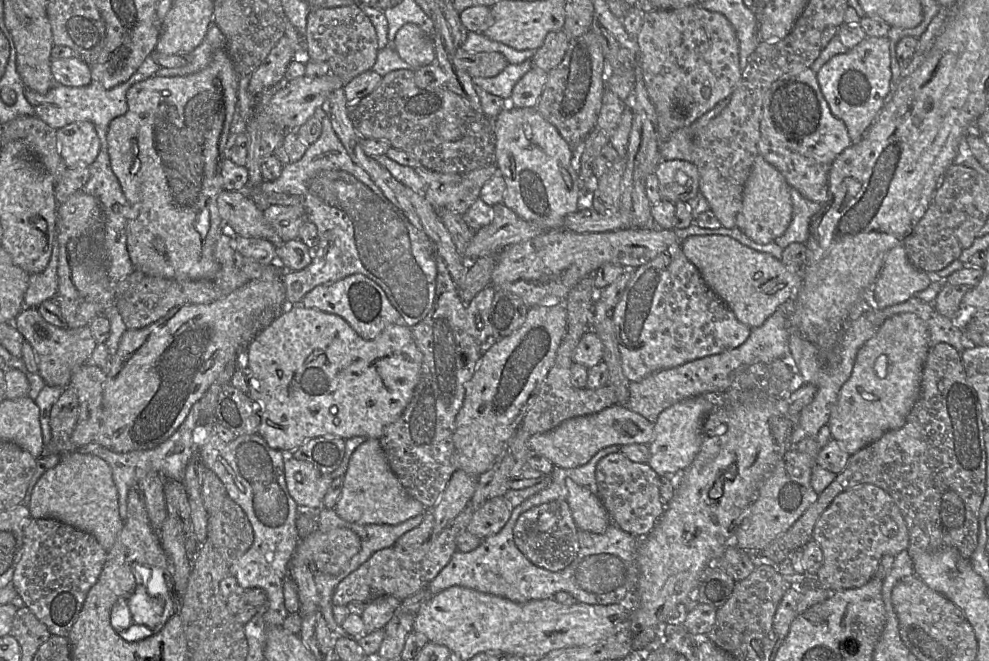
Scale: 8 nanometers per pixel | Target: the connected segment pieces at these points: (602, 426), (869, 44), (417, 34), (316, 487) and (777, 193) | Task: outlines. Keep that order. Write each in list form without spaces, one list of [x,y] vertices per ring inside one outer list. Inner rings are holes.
[[[615,404],[598,413],[572,418],[564,421],[555,429],[530,437],[530,451],[546,457],[560,468],[577,468],[587,464],[601,449],[608,446],[628,444],[648,445],[654,436],[654,424],[627,406]]]
[[[866,36],[853,49],[832,57],[816,74],[831,112],[844,122],[852,142],[857,143],[894,94],[891,91],[890,40]]]
[[[414,23],[402,26],[394,40],[400,58],[413,69],[433,64],[436,60],[435,45],[431,35]]]
[[[287,458],[284,473],[288,491],[300,507],[323,508],[323,499],[333,479],[311,463]]]
[[[758,154],[744,185],[742,208],[736,217],[736,227],[756,243],[775,242],[787,230],[793,217],[790,188],[782,173]]]

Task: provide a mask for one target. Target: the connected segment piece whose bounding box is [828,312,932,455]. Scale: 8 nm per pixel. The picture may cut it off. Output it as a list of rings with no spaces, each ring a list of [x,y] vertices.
[[[905,312],[887,318],[875,335],[859,349],[852,373],[842,386],[828,422],[832,439],[848,454],[856,453],[885,432],[906,423],[921,391],[923,368],[931,345],[927,324],[917,315]]]

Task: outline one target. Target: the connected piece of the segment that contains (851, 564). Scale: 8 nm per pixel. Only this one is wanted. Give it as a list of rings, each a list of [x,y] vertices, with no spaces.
[[[860,484],[840,493],[817,520],[812,540],[821,548],[822,565],[816,575],[829,593],[860,588],[878,570],[882,556],[895,557],[909,546],[905,520],[893,498],[873,484]]]

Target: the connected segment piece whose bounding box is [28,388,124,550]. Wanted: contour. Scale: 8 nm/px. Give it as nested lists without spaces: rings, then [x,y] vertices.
[[[65,388],[57,402],[50,411],[50,428],[52,453],[59,454],[59,462],[53,468],[47,470],[35,484],[28,509],[32,518],[54,518],[72,527],[91,534],[97,542],[109,550],[115,543],[116,537],[121,531],[124,520],[119,513],[118,490],[112,477],[109,464],[98,456],[84,454],[75,448],[70,442],[72,432],[78,419],[79,401],[75,392]]]

